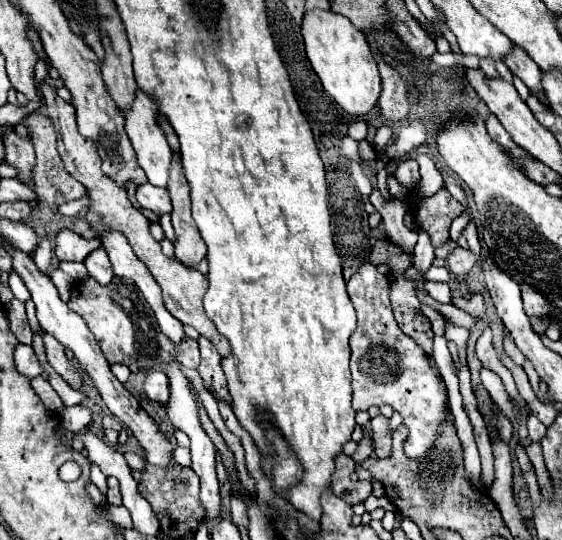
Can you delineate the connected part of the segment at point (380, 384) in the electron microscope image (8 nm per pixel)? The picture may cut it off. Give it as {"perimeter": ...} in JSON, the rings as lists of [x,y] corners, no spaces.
{"perimeter":[[[362,264],[346,286],[358,314],[358,328],[350,336],[350,370],[354,388],[352,408],[356,412],[364,412],[370,406],[392,406],[394,412],[404,418],[404,426],[408,428],[408,440],[404,444],[406,456],[412,460],[422,458],[442,434],[442,424],[446,424],[450,418],[448,390],[444,380],[430,356],[424,354],[424,350],[396,326],[388,298],[388,276],[380,274],[372,264]]]}

